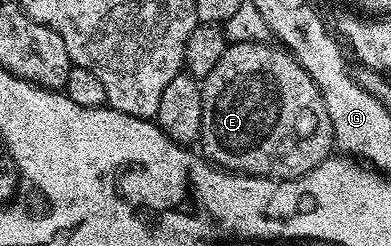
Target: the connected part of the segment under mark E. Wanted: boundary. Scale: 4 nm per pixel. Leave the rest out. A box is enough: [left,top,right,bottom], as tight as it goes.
[197,42,335,180]

